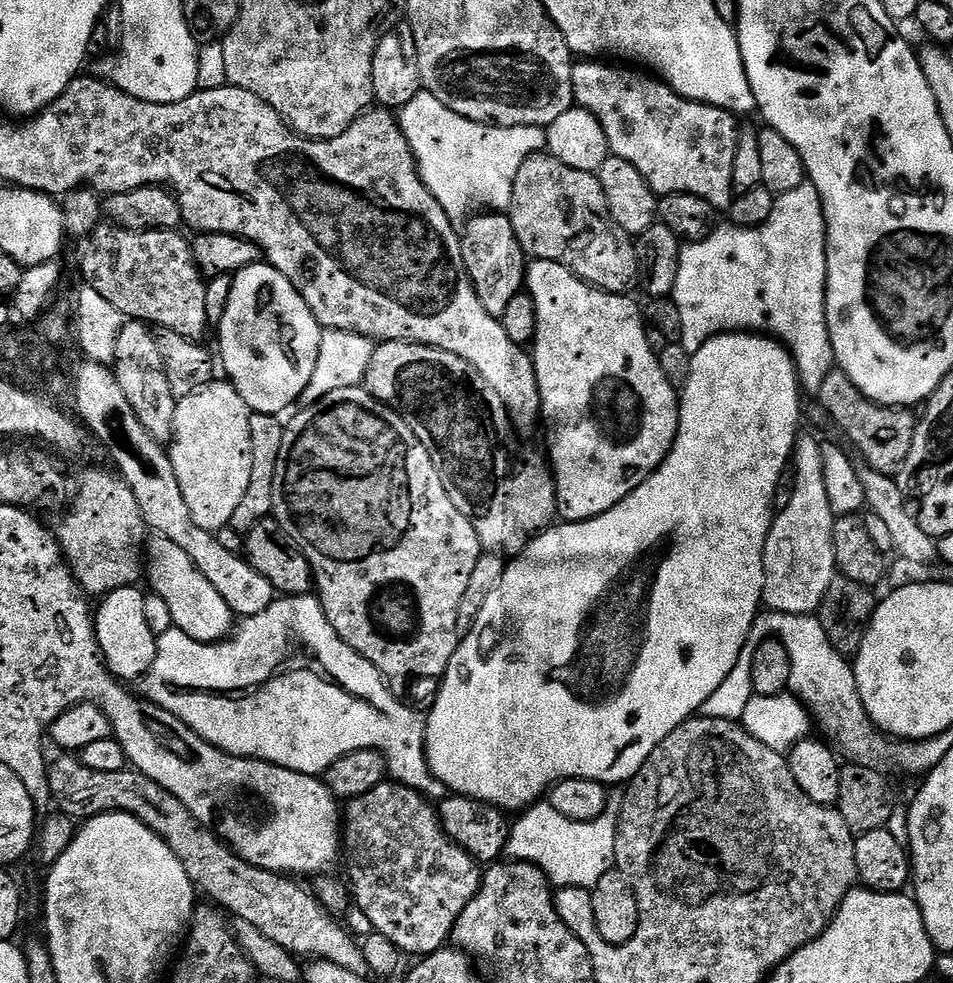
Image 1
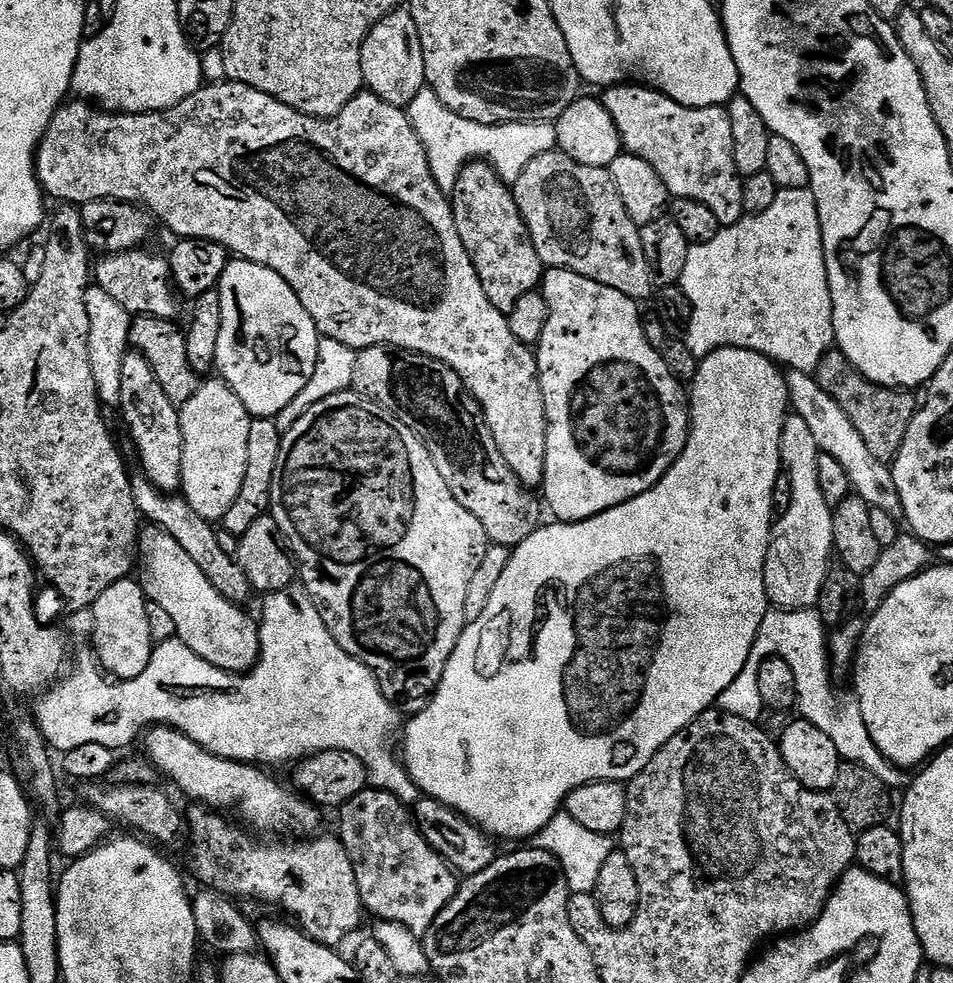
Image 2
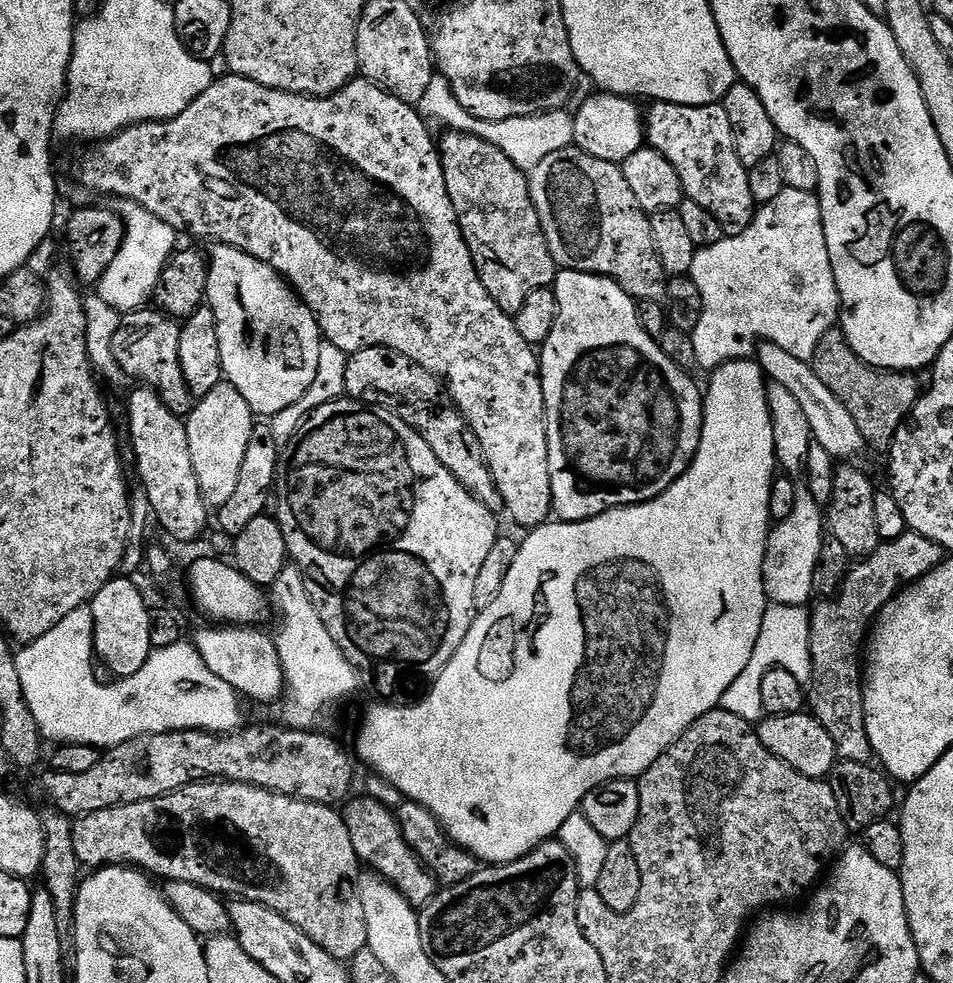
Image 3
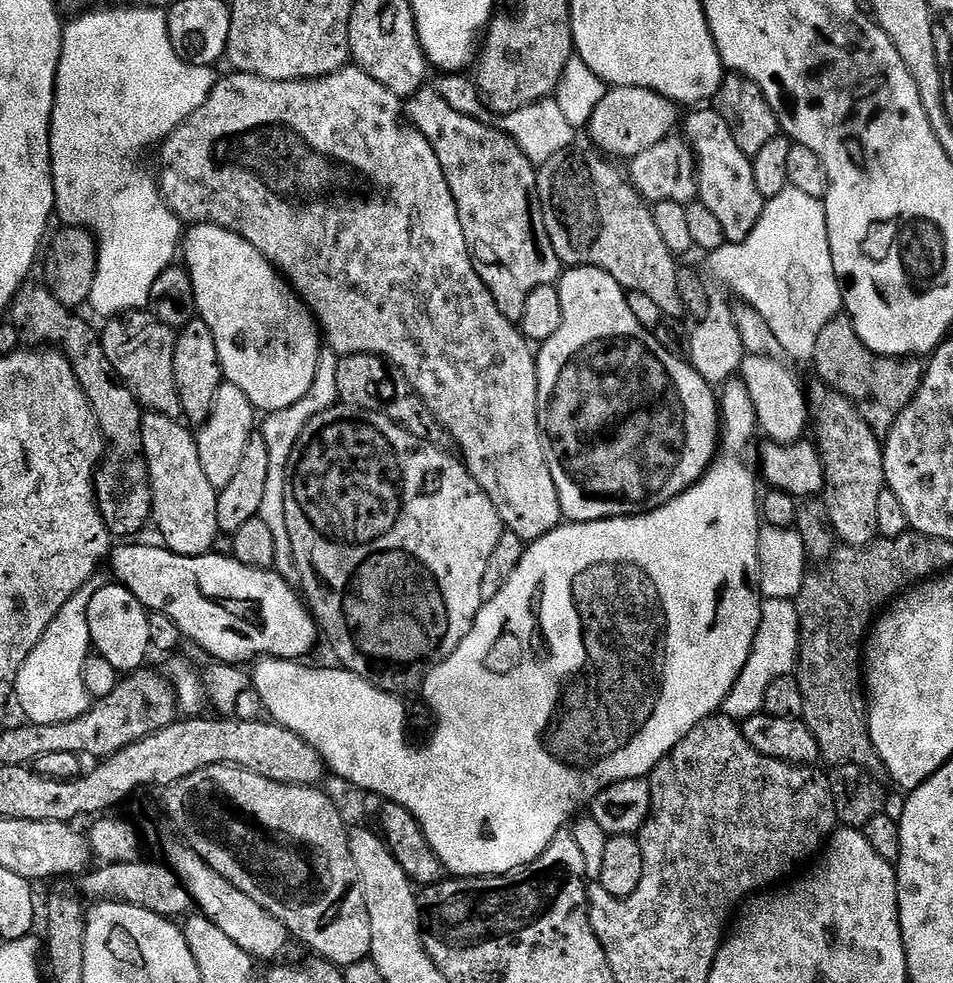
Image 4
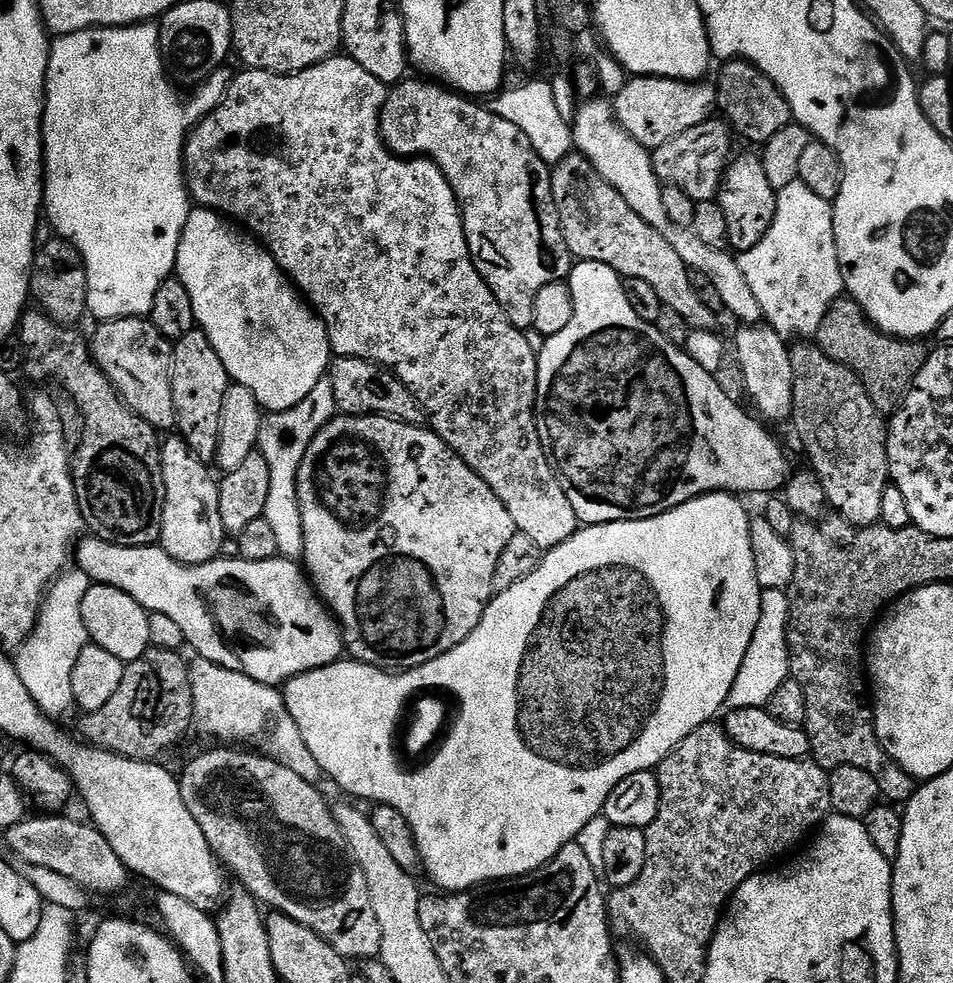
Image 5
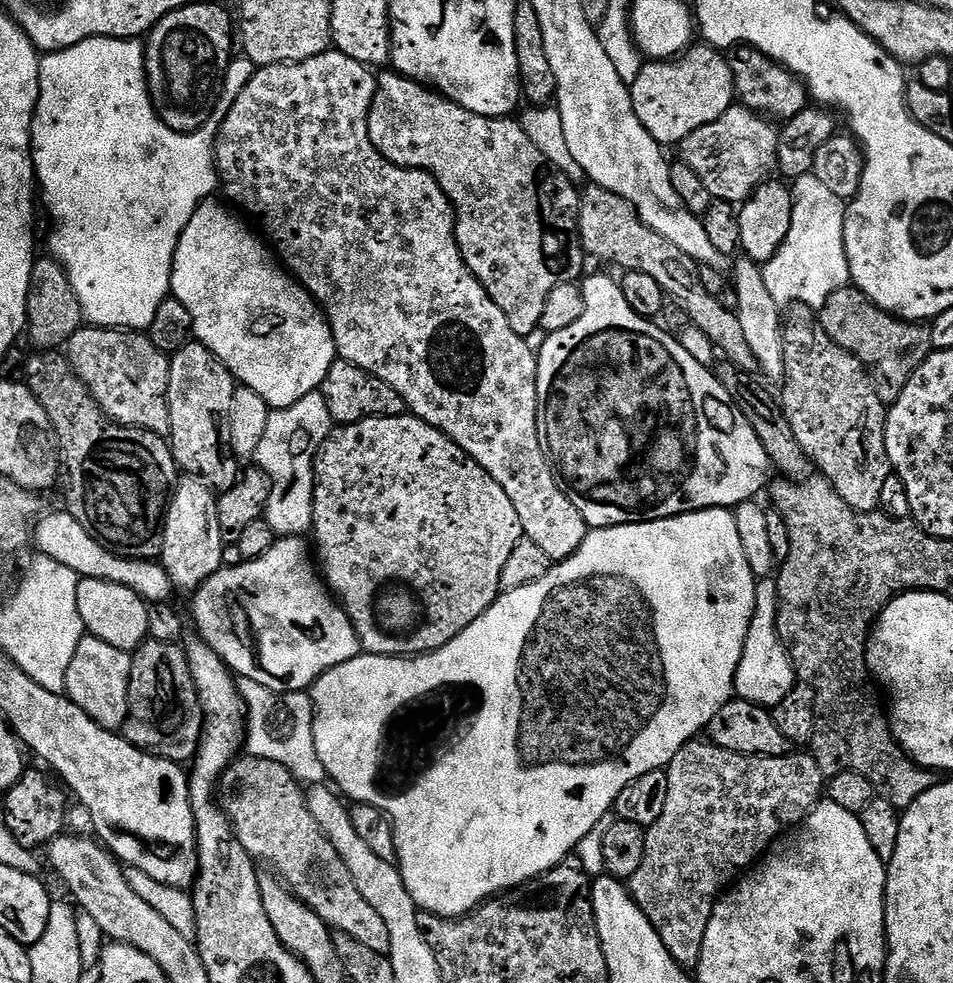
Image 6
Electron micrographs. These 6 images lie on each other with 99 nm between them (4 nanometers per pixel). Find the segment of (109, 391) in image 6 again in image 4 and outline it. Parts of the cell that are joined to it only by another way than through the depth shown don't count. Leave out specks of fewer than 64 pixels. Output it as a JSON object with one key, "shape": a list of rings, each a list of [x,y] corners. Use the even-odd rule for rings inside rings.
{"shape":[[[147,310],[122,312],[107,321],[102,328],[102,343],[106,358],[114,370],[118,370],[124,385],[134,394],[141,409],[166,414],[166,418],[180,420],[184,415],[182,398],[178,398],[178,386],[174,378],[174,350],[177,333],[170,326],[158,322]]]}

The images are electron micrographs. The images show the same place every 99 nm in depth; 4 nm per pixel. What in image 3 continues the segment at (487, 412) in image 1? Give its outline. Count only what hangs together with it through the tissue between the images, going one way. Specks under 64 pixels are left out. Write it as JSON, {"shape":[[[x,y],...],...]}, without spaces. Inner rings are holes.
{"shape":[[[389,348],[358,350],[348,357],[344,396],[375,408],[385,408],[402,418],[402,422],[413,428],[432,447],[434,454],[438,454],[438,462],[442,462],[442,466],[446,466],[446,470],[450,470],[450,474],[454,474],[478,502],[493,510],[501,507],[498,486],[490,474],[474,430],[452,403],[445,385],[430,374],[430,370],[418,366],[418,362],[406,358],[406,354],[398,354]]]}

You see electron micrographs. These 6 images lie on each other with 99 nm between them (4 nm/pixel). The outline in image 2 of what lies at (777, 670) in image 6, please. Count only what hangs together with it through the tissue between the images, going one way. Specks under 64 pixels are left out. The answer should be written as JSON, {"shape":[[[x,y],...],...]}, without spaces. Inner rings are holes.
{"shape":[[[773,607],[762,618],[762,626],[758,630],[758,638],[754,642],[754,650],[738,678],[722,690],[718,701],[719,711],[734,714],[734,718],[746,718],[759,721],[760,715],[766,712],[762,698],[758,694],[758,670],[764,660],[772,656],[790,662],[790,670],[794,670],[794,682],[798,682],[798,712],[818,730],[830,734],[834,746],[838,746],[841,761],[849,764],[866,766],[888,789],[907,789],[910,776],[905,769],[895,767],[874,746],[874,738],[870,738],[870,730],[866,730],[866,722],[862,718],[860,703],[854,698],[840,701],[836,688],[832,685],[833,673],[830,671],[828,658],[828,637],[826,625],[819,607],[815,608],[778,608]]]}

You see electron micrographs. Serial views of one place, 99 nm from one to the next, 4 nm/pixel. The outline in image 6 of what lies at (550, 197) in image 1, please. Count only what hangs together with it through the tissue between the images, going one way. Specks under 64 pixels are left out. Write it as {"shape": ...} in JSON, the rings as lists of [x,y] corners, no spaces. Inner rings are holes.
{"shape":[[[588,186],[580,192],[580,245],[589,257],[597,256],[606,263],[616,263],[624,272],[645,272],[662,286],[665,297],[676,301],[691,320],[691,327],[702,330],[710,338],[713,348],[727,363],[736,364],[743,372],[757,371],[754,350],[746,344],[742,322],[733,309],[722,306],[702,286],[700,268],[690,254],[682,254],[674,242],[666,242],[662,234],[650,230],[636,215],[634,206],[618,194],[605,188]]]}

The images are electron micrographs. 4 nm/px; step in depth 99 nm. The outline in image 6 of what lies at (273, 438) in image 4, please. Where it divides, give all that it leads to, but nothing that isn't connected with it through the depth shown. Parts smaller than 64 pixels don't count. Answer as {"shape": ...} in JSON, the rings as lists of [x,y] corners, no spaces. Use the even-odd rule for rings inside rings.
{"shape":[[[323,391],[306,394],[292,406],[269,411],[266,431],[254,457],[255,467],[270,478],[270,502],[264,519],[277,537],[303,537],[312,532],[312,503],[314,502],[314,462],[324,439],[331,434],[334,421],[324,401]]]}

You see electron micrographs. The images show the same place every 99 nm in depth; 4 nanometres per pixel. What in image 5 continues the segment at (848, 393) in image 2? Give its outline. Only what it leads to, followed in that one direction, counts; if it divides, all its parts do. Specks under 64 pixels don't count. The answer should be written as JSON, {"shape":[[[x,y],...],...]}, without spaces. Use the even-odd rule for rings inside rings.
{"shape":[[[841,298],[832,303],[826,310],[826,318],[822,318],[822,326],[818,326],[814,340],[826,355],[834,358],[834,362],[846,366],[860,377],[866,394],[870,394],[870,402],[874,402],[882,414],[895,413],[899,408],[914,378],[918,378],[918,370],[926,366],[930,351],[923,339],[901,340],[899,336],[887,336],[851,298]]]}

